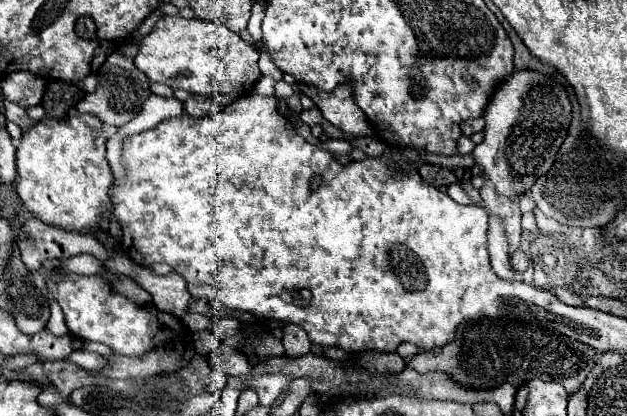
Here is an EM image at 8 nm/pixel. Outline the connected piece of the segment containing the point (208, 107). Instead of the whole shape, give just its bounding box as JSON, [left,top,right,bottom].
[184,95,219,118]

